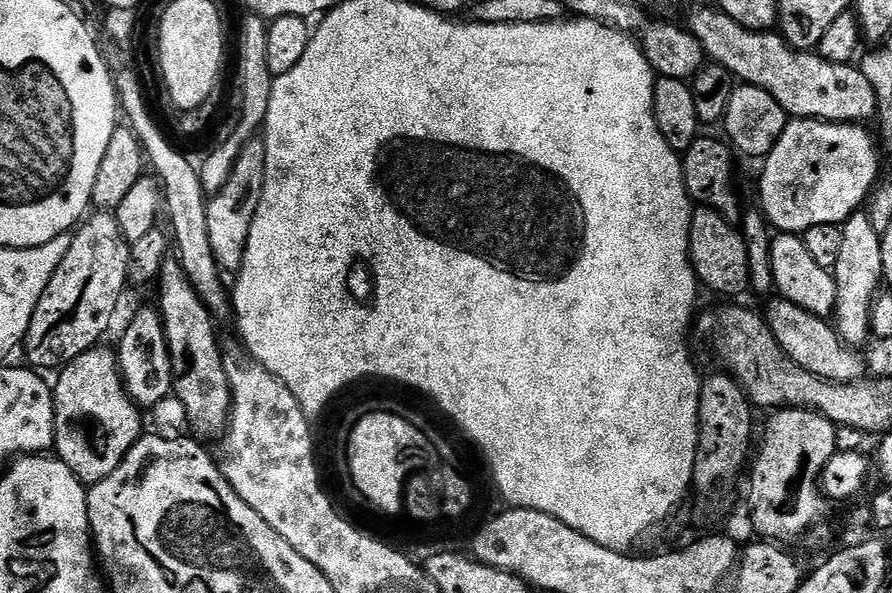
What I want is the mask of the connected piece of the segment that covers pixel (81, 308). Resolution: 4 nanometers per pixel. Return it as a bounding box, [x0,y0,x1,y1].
[22,211,129,369]

